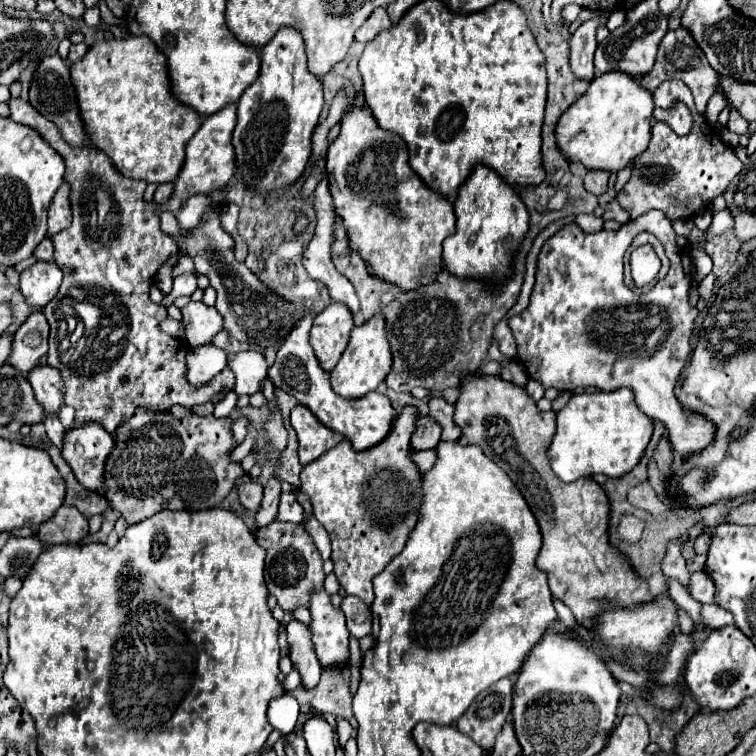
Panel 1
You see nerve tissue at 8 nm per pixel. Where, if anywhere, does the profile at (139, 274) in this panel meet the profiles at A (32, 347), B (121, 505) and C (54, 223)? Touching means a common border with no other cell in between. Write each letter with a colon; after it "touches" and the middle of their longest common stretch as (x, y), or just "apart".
A: touches (48, 329)
B: touches (135, 411)
C: touches (70, 207)

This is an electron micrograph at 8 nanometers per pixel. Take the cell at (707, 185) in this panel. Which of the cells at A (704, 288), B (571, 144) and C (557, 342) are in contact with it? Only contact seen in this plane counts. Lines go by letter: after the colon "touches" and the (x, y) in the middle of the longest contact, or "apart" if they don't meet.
A: apart
B: touches (648, 142)
C: touches (652, 210)

